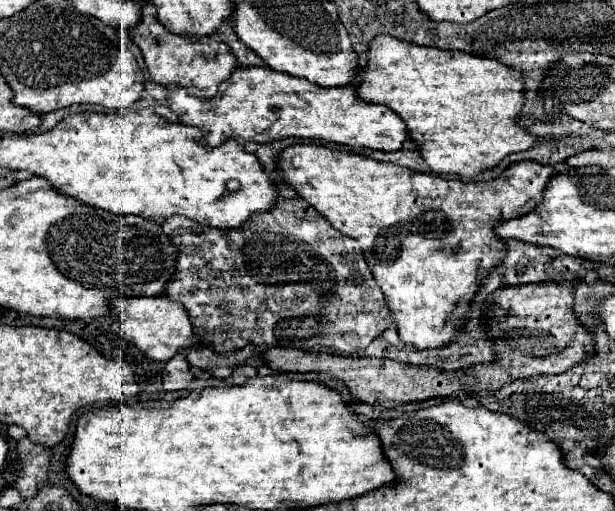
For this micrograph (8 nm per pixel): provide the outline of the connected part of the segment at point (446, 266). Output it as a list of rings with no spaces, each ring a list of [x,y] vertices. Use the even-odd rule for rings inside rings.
[[[294,145],[282,151],[278,161],[284,179],[314,209],[318,209],[334,229],[342,235],[358,239],[366,263],[382,289],[386,303],[398,323],[400,339],[416,349],[438,349],[450,345],[470,317],[470,303],[482,289],[482,281],[504,259],[506,245],[494,233],[500,221],[516,219],[540,203],[542,191],[556,171],[536,161],[524,161],[508,167],[504,175],[492,183],[442,179],[430,173],[414,173],[412,169],[392,163],[380,163],[370,157],[330,149],[324,145]]]

